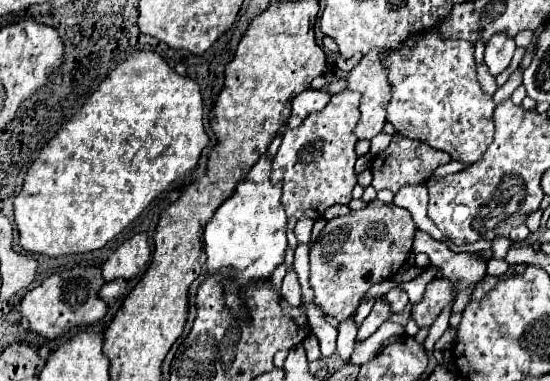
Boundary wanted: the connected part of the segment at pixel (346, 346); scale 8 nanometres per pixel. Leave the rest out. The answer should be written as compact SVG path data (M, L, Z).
M348 318L346 322L342 322L338 326L338 356L342 360L342 364L348 364L348 358L354 350L354 340L356 340L356 326L354 320Z

